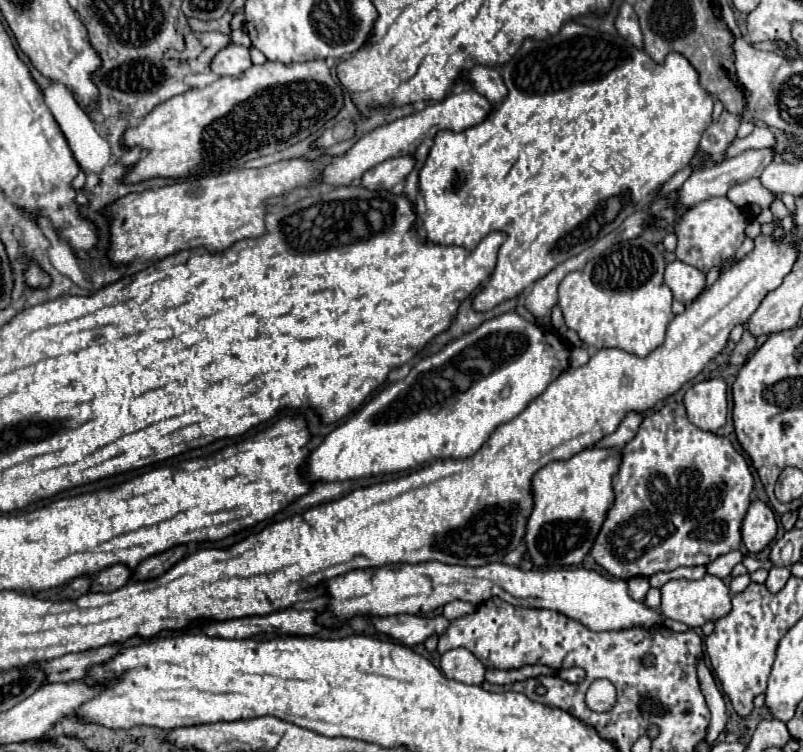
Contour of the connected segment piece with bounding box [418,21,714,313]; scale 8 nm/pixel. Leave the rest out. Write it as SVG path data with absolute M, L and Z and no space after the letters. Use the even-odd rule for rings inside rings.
M574 21L566 23L560 29L560 33L556 33L550 39L544 39L544 41L526 39L522 43L522 47L518 49L518 53L514 55L514 59L502 67L502 77L508 87L506 101L502 105L496 105L494 111L488 115L488 119L484 119L482 123L478 123L466 131L460 131L460 133L440 131L434 137L434 145L428 153L428 159L418 173L418 185L424 195L424 203L426 203L426 213L418 215L418 221L422 223L422 227L426 231L428 243L460 245L464 249L474 249L480 243L480 239L486 237L488 233L492 233L492 231L506 233L506 241L502 243L502 247L498 251L498 261L496 261L496 267L494 267L488 283L472 299L472 309L480 311L480 313L490 311L492 307L522 295L528 287L534 285L534 281L538 281L546 273L550 273L556 265L560 265L566 259L578 255L580 251L592 247L598 239L602 239L604 235L608 235L616 227L620 227L620 223L626 217L644 209L660 193L660 187L676 171L682 171L690 163L690 159L694 157L694 153L698 149L704 129L712 121L712 107L714 107L714 97L700 85L696 69L680 53L674 53L674 51L668 53L666 61L662 65L658 65L642 49L636 49L620 35L608 35L602 31L594 31L594 29L574 23Z

